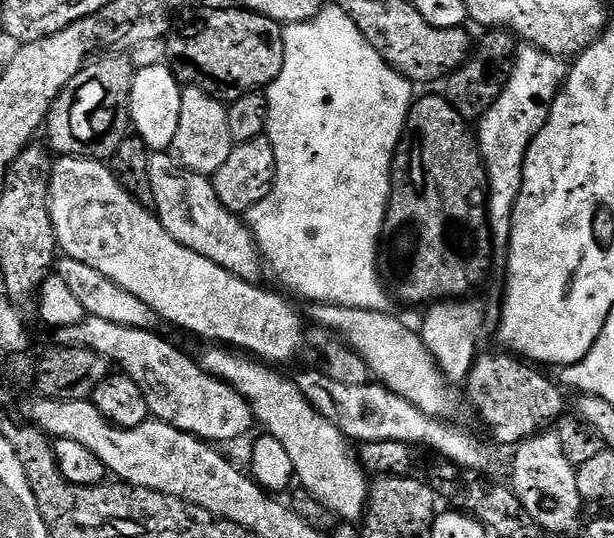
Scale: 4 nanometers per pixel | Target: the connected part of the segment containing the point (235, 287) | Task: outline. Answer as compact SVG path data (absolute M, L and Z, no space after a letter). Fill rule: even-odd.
M79 158L57 159L53 163L49 182L48 208L59 251L69 260L94 266L98 274L106 274L106 278L118 282L122 290L130 290L134 298L142 298L142 302L153 308L161 321L169 320L196 336L212 340L208 342L243 350L264 362L292 360L299 354L300 347L306 344L304 324L299 314L292 309L290 301L283 300L276 292L259 288L259 283L243 280L222 270L222 266L210 262L210 258L202 258L202 254L194 254L194 250L182 246L182 242L174 239L166 226L162 226L155 211L142 207L117 182L116 175L107 163ZM192 300L200 300L200 313L197 316L192 316Z

